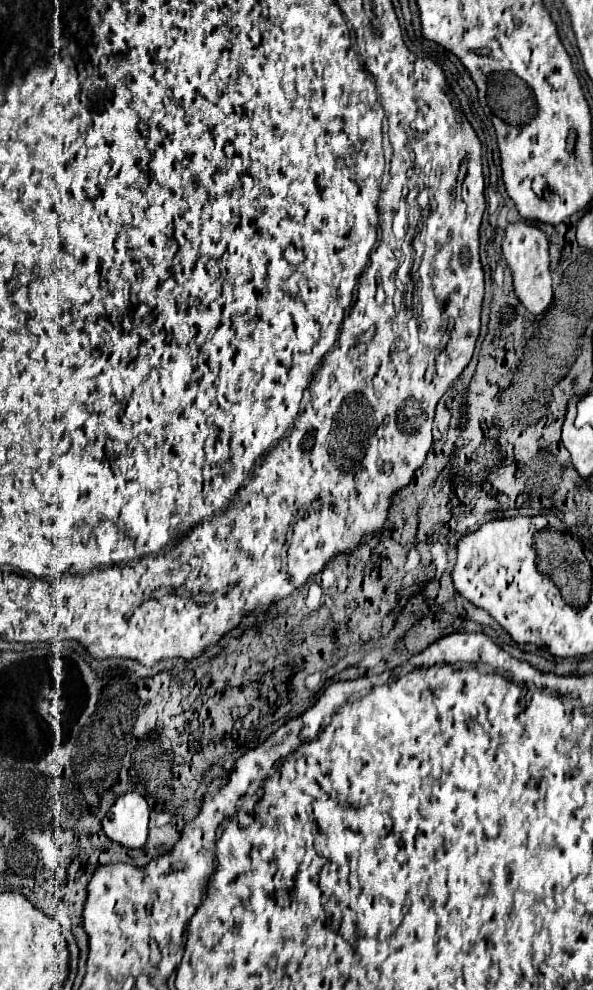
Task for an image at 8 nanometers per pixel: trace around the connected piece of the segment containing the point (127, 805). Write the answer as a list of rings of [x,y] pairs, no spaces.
[[[128,792],[120,796],[102,820],[104,834],[130,850],[138,850],[148,840],[148,804],[146,800],[136,794]]]

